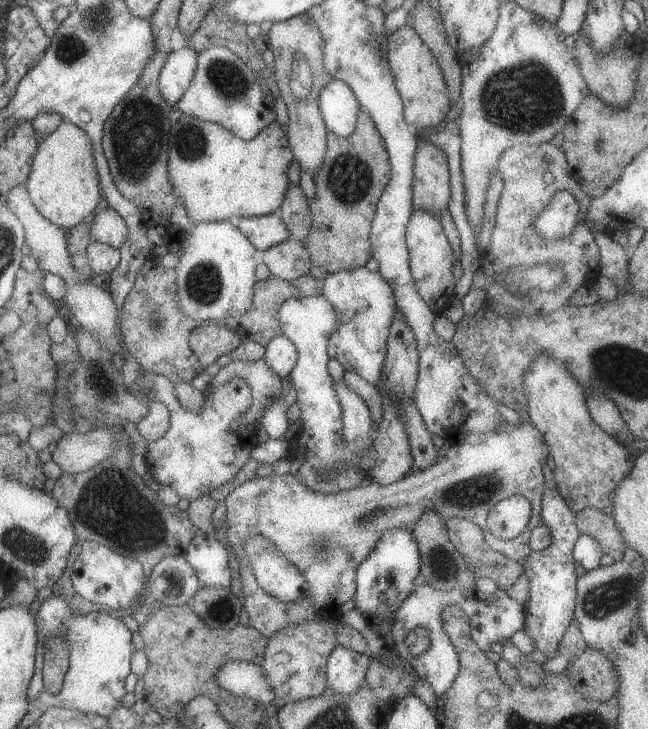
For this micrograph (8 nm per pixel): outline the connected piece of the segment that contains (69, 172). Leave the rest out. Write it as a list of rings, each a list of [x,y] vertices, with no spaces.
[[[63,122],[49,136],[39,138],[23,186],[36,212],[55,227],[69,231],[82,221],[89,220],[101,207],[103,195],[87,134],[77,126]]]

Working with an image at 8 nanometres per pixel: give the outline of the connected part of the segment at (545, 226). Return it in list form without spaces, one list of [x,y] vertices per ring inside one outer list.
[[[558,191],[551,198],[550,204],[537,216],[534,221],[534,230],[544,239],[556,239],[571,233],[572,227],[578,222],[576,201],[566,191]]]

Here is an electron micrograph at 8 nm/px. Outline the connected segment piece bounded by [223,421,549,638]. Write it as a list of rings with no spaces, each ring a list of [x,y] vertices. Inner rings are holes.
[[[521,421],[517,426],[499,423],[494,431],[488,431],[487,433],[474,431],[463,433],[461,438],[457,439],[457,442],[453,442],[443,460],[439,460],[439,462],[421,472],[414,469],[404,478],[389,485],[370,482],[368,485],[356,486],[347,491],[322,494],[301,485],[294,478],[293,471],[281,476],[271,473],[264,478],[255,477],[252,481],[243,482],[227,494],[223,504],[226,511],[227,542],[229,542],[231,552],[241,566],[239,575],[243,591],[241,597],[242,609],[247,613],[249,627],[259,632],[263,637],[269,638],[277,630],[289,625],[297,625],[301,621],[336,618],[337,609],[354,598],[357,566],[371,552],[375,542],[380,540],[383,532],[389,532],[391,529],[399,529],[400,527],[413,528],[421,512],[427,510],[434,511],[443,522],[451,518],[470,521],[481,530],[485,543],[493,551],[522,564],[522,561],[530,552],[528,541],[531,530],[542,524],[540,509],[547,478],[545,464],[548,453],[547,444],[531,422]],[[514,495],[520,495],[530,503],[531,517],[527,522],[527,527],[516,538],[498,540],[491,532],[487,531],[488,512],[501,500]],[[252,535],[266,537],[278,549],[278,552],[282,553],[284,558],[298,569],[308,587],[303,599],[295,603],[285,603],[264,593],[257,585],[242,546],[244,540]]]

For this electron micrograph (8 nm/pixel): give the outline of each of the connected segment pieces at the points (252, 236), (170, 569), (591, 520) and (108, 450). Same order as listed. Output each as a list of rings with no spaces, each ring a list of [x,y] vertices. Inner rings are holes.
[[[274,213],[257,217],[233,217],[229,222],[258,250],[265,251],[290,238],[283,222]]]
[[[183,555],[167,556],[155,564],[151,575],[145,580],[145,599],[154,606],[185,605],[197,590],[204,587]]]
[[[592,507],[583,508],[576,513],[576,528],[579,535],[589,536],[600,545],[602,555],[607,555],[614,562],[621,560],[627,545],[619,535],[611,515],[602,514]]]
[[[105,427],[92,429],[86,434],[63,433],[51,454],[63,474],[75,475],[95,467],[95,464],[114,454],[114,433]]]

